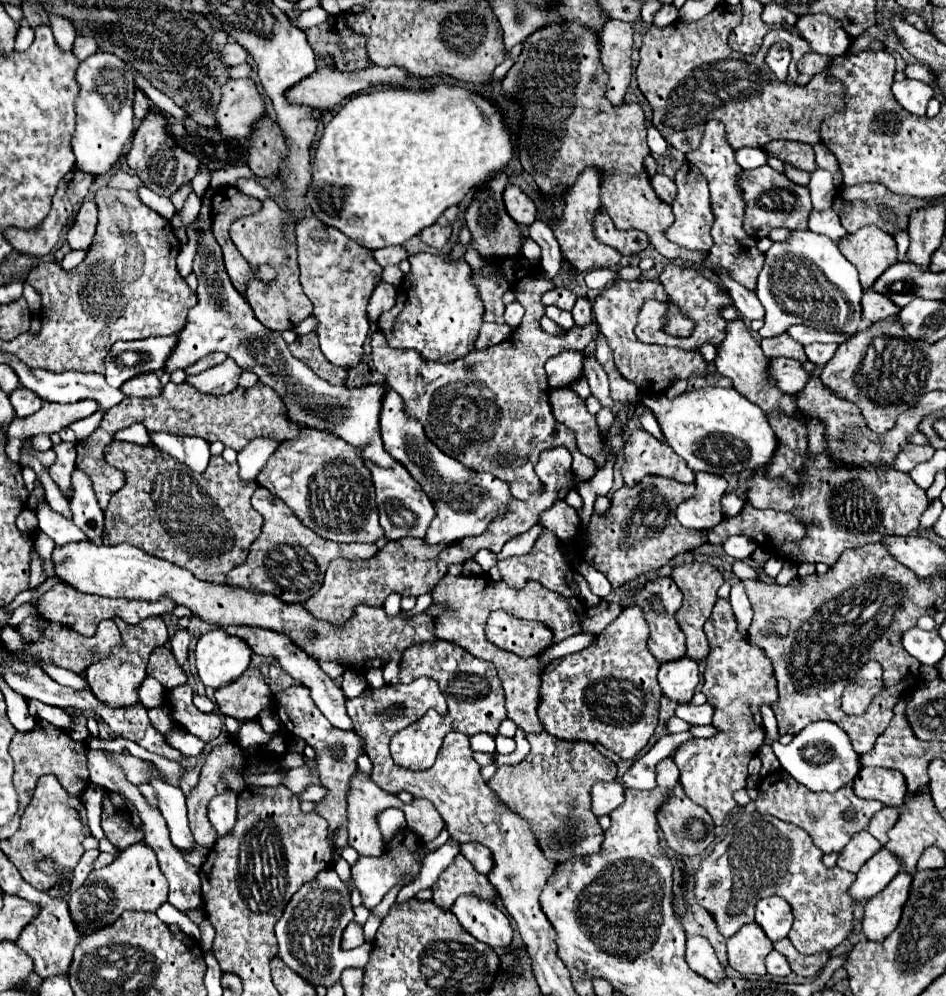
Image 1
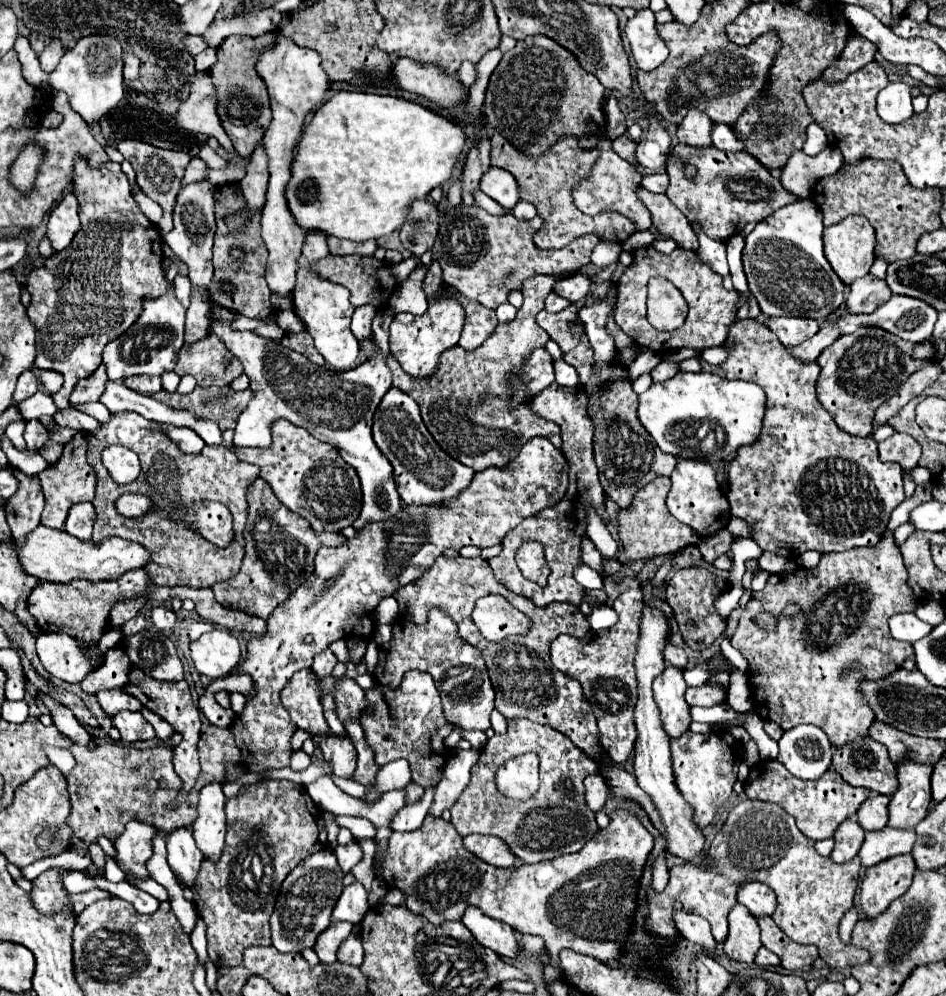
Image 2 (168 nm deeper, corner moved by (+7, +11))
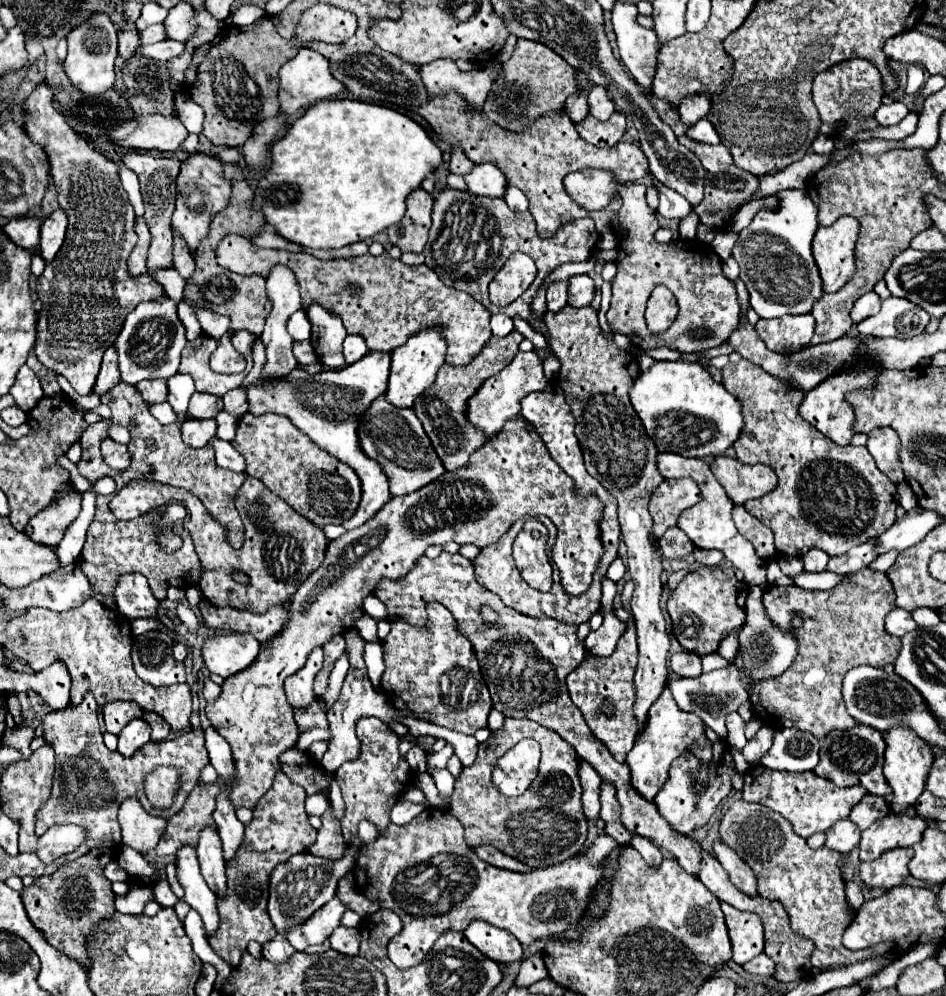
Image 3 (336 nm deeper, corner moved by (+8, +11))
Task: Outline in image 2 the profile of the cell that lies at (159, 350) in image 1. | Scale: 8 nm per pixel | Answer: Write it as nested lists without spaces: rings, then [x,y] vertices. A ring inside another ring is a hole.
[[[171,263],[167,277],[169,283],[169,291],[157,299],[145,299],[143,303],[143,311],[137,319],[137,323],[133,323],[133,327],[129,327],[129,331],[125,331],[125,335],[119,335],[115,341],[111,341],[105,351],[103,351],[103,363],[107,365],[107,375],[111,381],[121,381],[133,375],[163,375],[167,371],[173,371],[175,363],[177,363],[177,351],[183,347],[185,343],[185,307],[179,303],[177,295],[175,295],[175,285],[173,279],[177,275],[177,265]]]

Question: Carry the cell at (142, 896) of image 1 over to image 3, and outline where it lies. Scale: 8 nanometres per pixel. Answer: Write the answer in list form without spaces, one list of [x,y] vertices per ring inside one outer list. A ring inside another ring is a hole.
[[[126,799],[120,805],[118,821],[122,827],[122,845],[128,845],[138,853],[154,849],[166,829],[166,821],[148,815],[138,799]]]

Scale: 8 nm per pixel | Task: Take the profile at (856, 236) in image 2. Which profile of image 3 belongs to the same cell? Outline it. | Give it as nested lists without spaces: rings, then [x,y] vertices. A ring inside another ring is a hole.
[[[840,217],[830,227],[818,227],[812,253],[824,279],[824,291],[836,293],[856,273],[854,251],[860,237],[860,223],[854,217]]]

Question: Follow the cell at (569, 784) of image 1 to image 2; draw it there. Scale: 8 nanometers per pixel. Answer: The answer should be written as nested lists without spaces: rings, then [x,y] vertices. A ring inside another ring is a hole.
[[[507,719],[507,733],[493,735],[479,749],[479,761],[471,769],[471,783],[451,807],[451,823],[463,837],[481,833],[503,839],[523,863],[539,863],[577,853],[599,831],[595,813],[585,803],[583,779],[589,773],[597,773],[595,761],[577,749],[567,735],[529,719]],[[527,751],[535,751],[541,759],[541,783],[529,801],[515,801],[495,789],[495,769],[507,759]]]

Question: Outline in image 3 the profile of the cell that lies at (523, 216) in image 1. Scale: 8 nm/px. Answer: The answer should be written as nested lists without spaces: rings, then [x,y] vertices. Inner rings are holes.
[[[490,163],[474,165],[474,169],[464,179],[472,193],[492,197],[492,199],[504,199],[508,181],[496,165],[490,165]]]

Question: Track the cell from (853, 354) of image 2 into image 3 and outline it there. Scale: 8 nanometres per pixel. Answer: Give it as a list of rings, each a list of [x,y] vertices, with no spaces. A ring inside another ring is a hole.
[[[856,355],[852,365],[830,375],[822,383],[818,383],[812,391],[806,393],[806,397],[800,405],[800,415],[804,419],[808,419],[808,423],[812,423],[820,433],[828,435],[834,443],[848,445],[852,441],[852,437],[856,435],[856,431],[854,431],[856,413],[854,413],[854,407],[846,401],[846,397],[856,389],[874,389],[880,373],[884,373],[884,369],[878,367],[878,363],[870,355]]]

